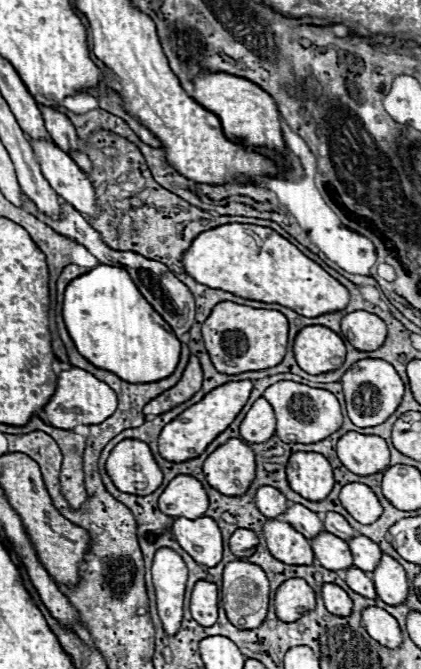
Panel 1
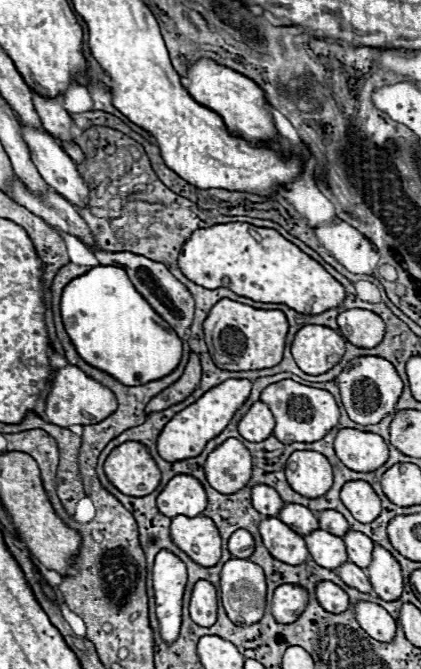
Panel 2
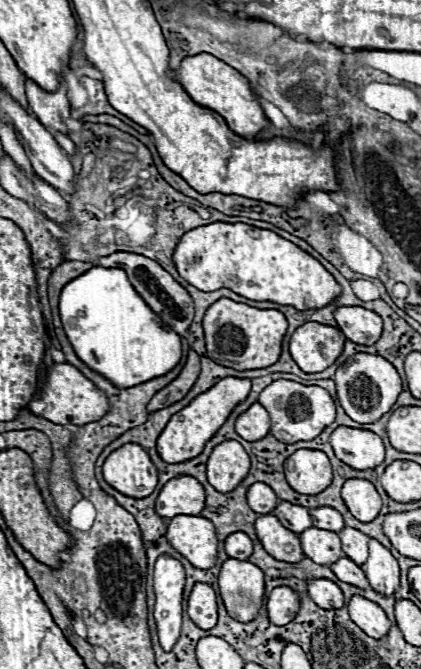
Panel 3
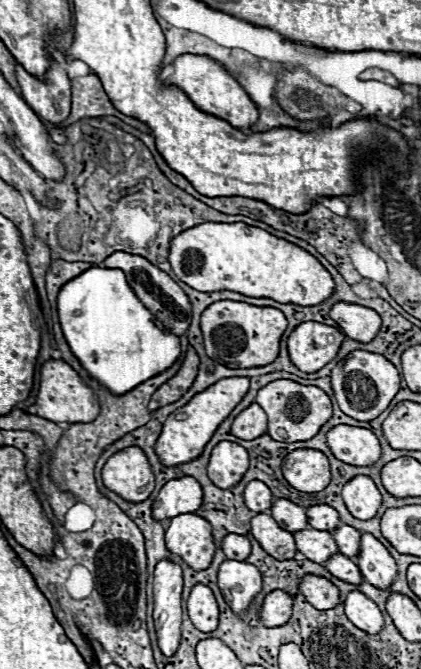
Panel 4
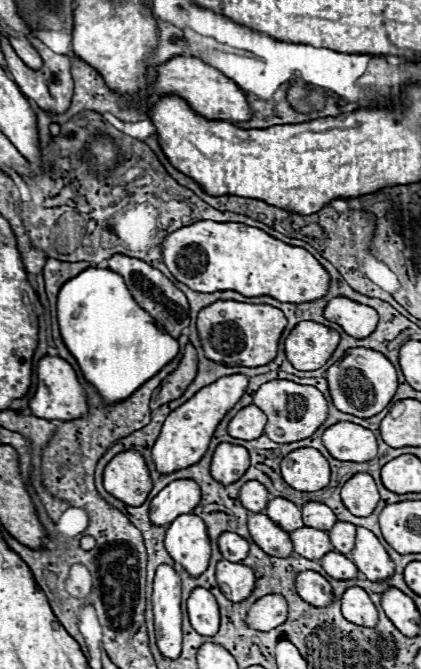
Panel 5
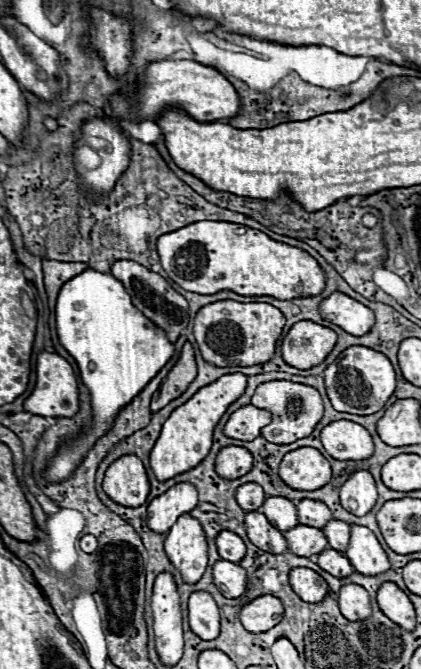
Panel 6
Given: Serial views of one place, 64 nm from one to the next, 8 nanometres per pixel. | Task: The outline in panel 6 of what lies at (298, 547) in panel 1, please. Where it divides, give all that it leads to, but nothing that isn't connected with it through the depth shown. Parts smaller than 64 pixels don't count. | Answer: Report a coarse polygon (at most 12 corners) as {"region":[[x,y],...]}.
{"region":[[246,512],[246,534],[270,554],[286,552],[286,540],[262,512]]}

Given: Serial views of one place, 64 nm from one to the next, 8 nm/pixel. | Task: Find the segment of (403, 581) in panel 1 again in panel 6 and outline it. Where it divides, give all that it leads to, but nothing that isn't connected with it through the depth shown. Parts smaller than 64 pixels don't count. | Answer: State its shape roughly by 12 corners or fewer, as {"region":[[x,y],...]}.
{"region":[[352,524],[344,556],[366,576],[390,568],[374,532]]}

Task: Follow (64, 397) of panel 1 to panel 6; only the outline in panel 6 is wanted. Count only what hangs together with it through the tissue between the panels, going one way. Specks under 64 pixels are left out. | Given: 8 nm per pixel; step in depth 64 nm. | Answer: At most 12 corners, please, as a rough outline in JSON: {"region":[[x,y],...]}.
{"region":[[40,352],[24,410],[74,416],[78,384],[58,354]]}

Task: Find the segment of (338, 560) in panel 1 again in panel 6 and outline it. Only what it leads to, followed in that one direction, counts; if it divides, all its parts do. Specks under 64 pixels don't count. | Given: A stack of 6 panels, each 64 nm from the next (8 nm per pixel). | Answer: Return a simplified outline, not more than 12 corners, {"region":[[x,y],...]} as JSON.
{"region":[[298,524],[286,530],[288,550],[310,558],[328,548],[322,530]]}

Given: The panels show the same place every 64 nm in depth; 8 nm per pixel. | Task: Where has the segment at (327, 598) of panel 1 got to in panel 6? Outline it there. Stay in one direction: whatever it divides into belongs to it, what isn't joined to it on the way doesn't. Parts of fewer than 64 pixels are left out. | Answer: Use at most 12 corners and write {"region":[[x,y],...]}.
{"region":[[292,568],[292,590],[304,602],[328,594],[324,578],[310,568]]}

